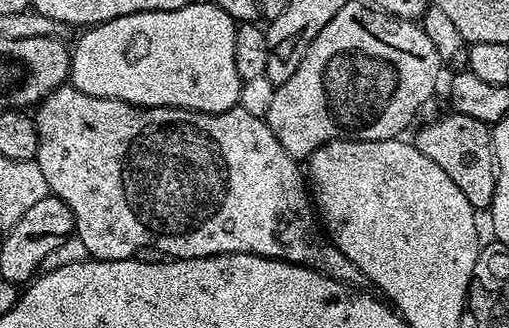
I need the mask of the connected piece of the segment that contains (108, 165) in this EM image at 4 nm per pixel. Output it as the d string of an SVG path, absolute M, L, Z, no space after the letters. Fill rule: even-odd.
M69 83L55 90L50 97L40 101L34 110L35 126L39 135L39 146L34 164L39 167L39 177L48 185L50 192L60 197L73 211L75 220L74 236L79 237L88 254L97 261L126 261L134 258L142 249L156 249L156 254L166 255L171 259L181 257L212 257L222 253L252 253L262 257L272 257L288 261L294 265L304 265L326 277L332 277L345 285L359 287L364 284L362 271L330 241L321 228L313 198L305 184L305 173L300 162L291 157L281 147L277 135L267 125L262 116L250 113L244 107L236 107L224 113L198 113L177 107L153 107L143 109L139 105L130 105L117 99L85 95L85 91L77 91Z

